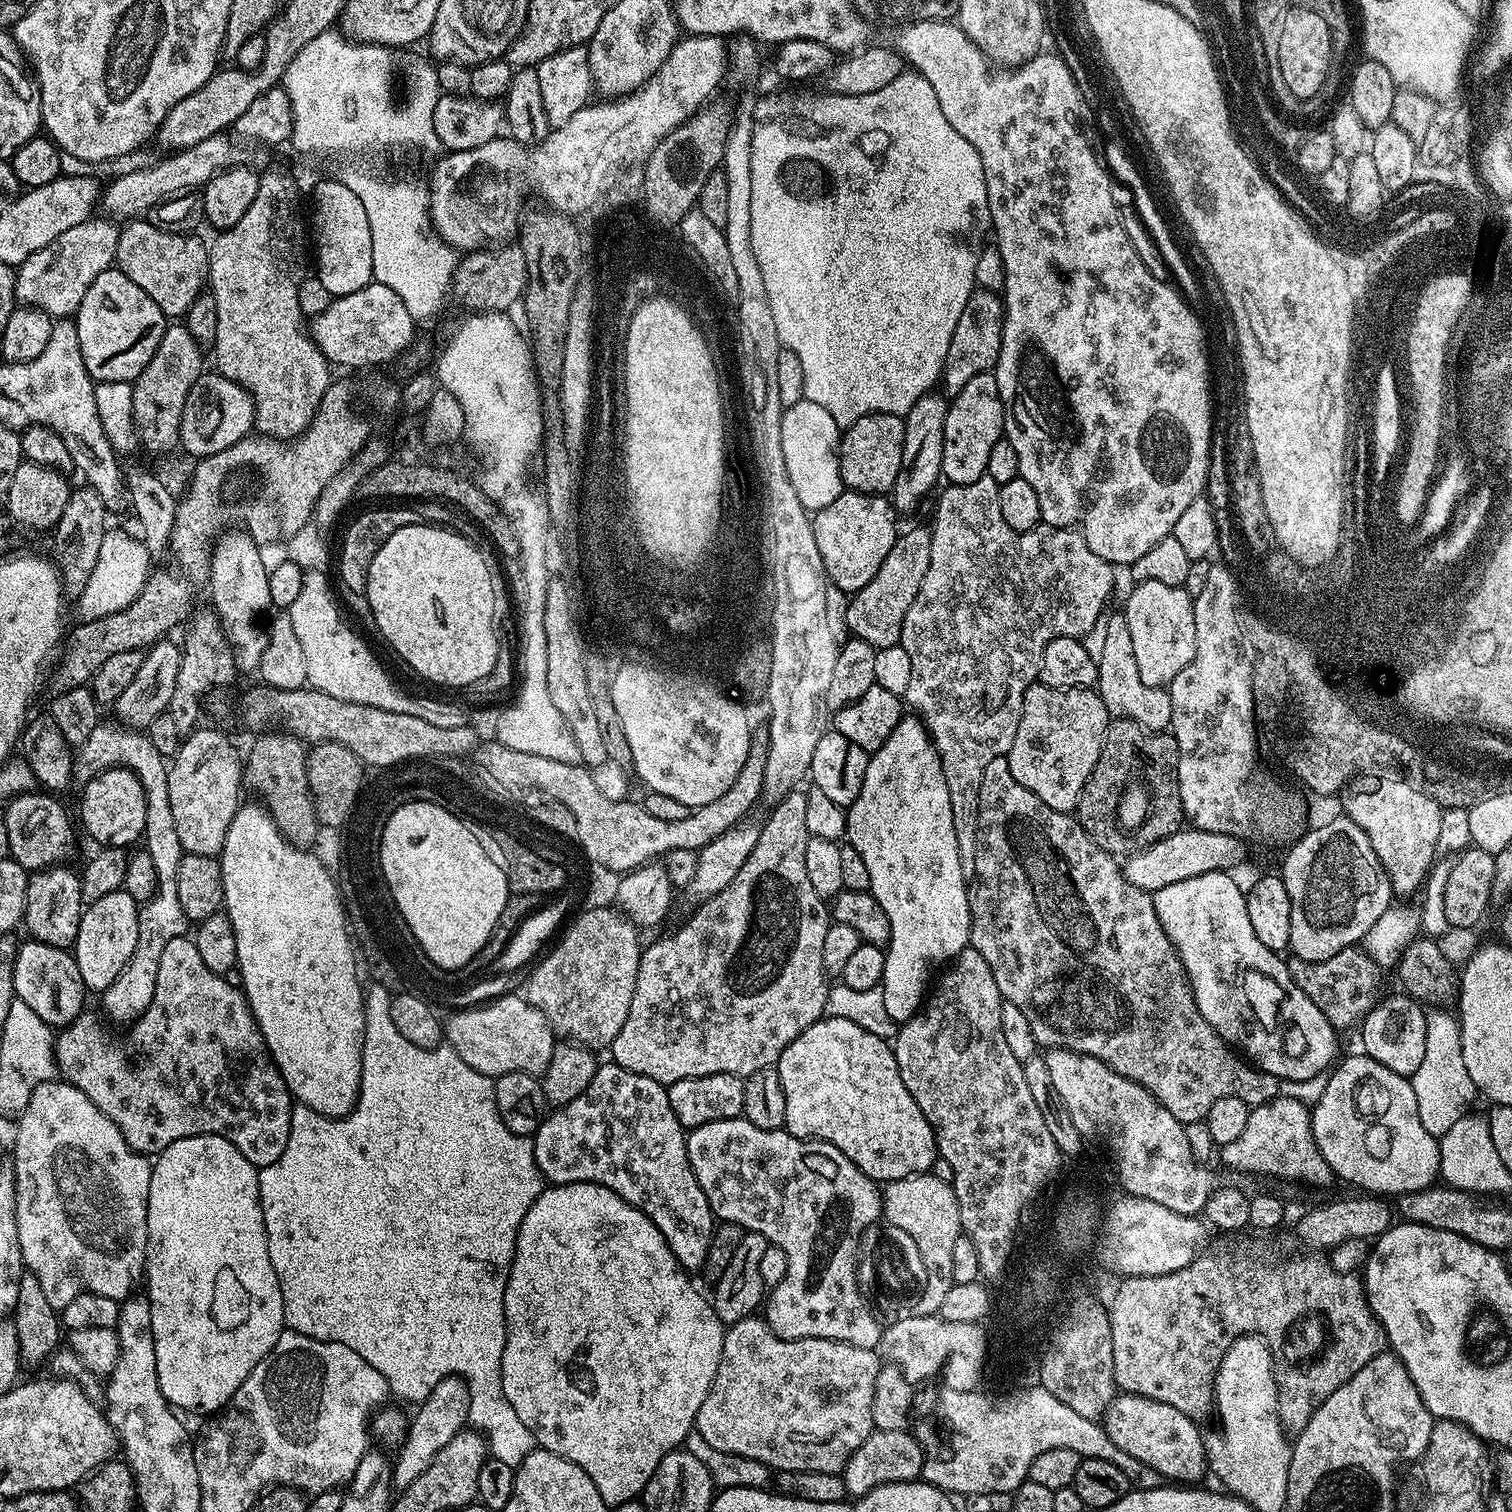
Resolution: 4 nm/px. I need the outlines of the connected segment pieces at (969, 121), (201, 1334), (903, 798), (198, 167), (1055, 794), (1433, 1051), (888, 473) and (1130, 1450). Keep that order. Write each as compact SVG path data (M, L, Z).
M913 20L905 23L901 28L904 29L896 36L896 44L894 43L895 51L900 53L905 65L911 66L915 71L920 73L922 78L926 78L926 82L930 82L930 86L934 89L934 98L938 98L938 106L942 106L942 114L946 114L946 122L950 122L950 126L954 126L954 130L958 134L962 134L962 138L966 138L966 142L970 142L970 146L974 146L974 150L978 150L978 158L982 158L982 170L986 174L986 198L988 199L988 209L992 219L990 228L991 231L996 231L994 247L999 250L1000 257L1004 263L1004 286L1002 289L1004 325L1002 326L1000 353L998 354L998 362L994 371L996 373L996 381L998 382L998 394L1002 394L1004 436L1010 442L1010 446L1014 446L1014 450L1018 454L1019 475L1026 482L1030 482L1034 494L1038 494L1040 518L1047 527L1071 528L1075 526L1079 531L1083 532L1086 546L1090 546L1090 550L1094 550L1094 554L1098 554L1098 558L1102 558L1113 566L1119 566L1119 564L1130 566L1134 562L1138 562L1138 558L1142 558L1142 554L1146 554L1146 550L1150 550L1156 543L1162 542L1162 538L1170 536L1174 530L1174 522L1178 522L1178 517L1190 507L1190 502L1194 502L1194 498L1205 495L1208 463L1212 454L1213 442L1213 393L1210 391L1209 353L1206 351L1205 326L1181 293L1167 279L1159 280L1154 278L1153 274L1150 274L1150 270L1143 265L1138 254L1135 253L1134 246L1131 245L1130 238L1127 237L1126 230L1123 229L1123 223L1120 221L1121 209L1112 196L1113 177L1102 163L1101 157L1097 153L1097 157L1092 153L1092 148L1088 145L1087 138L1080 133L1080 124L1076 121L1076 100L1078 104L1076 83L1066 66L1066 62L1062 62L1060 56L1055 54L1049 54L1049 56L1037 54L1033 60L1027 60L1022 65L1008 66L1003 70L996 70L996 73L992 73L988 72L989 65L986 63L985 56L978 50L978 46L974 46L970 42L970 38L966 38L966 34L960 29L959 23L952 20Z
M207 1134L178 1138L178 1142L170 1142L170 1146L166 1146L166 1150L159 1152L152 1164L146 1226L148 1227L148 1249L144 1251L143 1275L146 1280L148 1276L146 1295L150 1302L150 1326L154 1334L156 1369L160 1371L160 1392L168 1399L168 1403L172 1405L173 1409L179 1410L181 1413L219 1413L224 1405L231 1402L232 1395L238 1390L238 1386L242 1386L242 1382L246 1382L250 1370L254 1370L254 1366L258 1366L258 1362L262 1362L262 1358L266 1358L266 1354L270 1354L270 1350L274 1350L278 1338L286 1330L282 1290L278 1282L278 1274L274 1274L274 1266L270 1262L266 1226L262 1218L260 1173L226 1138Z
M900 719L894 734L890 734L890 738L886 738L886 742L869 755L862 790L858 790L858 798L847 809L847 843L862 854L866 874L870 874L868 891L878 906L886 910L886 918L890 922L882 987L886 1013L895 1022L909 1020L920 1011L933 979L932 971L943 969L955 960L962 949L969 947L972 934L968 905L970 888L962 874L962 862L958 862L958 838L954 834L954 813L950 811L946 774L942 774L940 755L924 727L924 721L911 719Z
M221 134L206 138L189 148L173 151L165 155L168 156L165 160L160 160L149 168L136 168L133 172L118 177L109 188L105 187L102 192L102 208L104 204L105 210L109 212L105 213L112 218L136 218L163 200L172 200L185 192L203 189L204 184L214 178L214 174L241 163L239 147L241 145L234 142L231 135Z
M1039 682L1032 684L1028 687L1024 695L1024 709L1018 722L1018 734L1014 734L1014 742L1010 746L1007 755L1010 774L1019 784L1026 786L1026 790L1038 794L1038 798L1042 798L1042 802L1046 802L1046 806L1050 806L1050 810L1071 813L1082 794L1082 786L1086 786L1086 778L1090 778L1090 770L1094 770L1094 762L1098 762L1098 754L1102 754L1102 742L1104 741L1104 735L1106 734L1109 723L1110 717L1106 706L1102 702L1099 691L1092 688L1051 688Z
M1432 1008L1426 1013L1426 1045L1422 1063L1410 1078L1418 1100L1418 1112L1426 1130L1434 1137L1442 1137L1458 1119L1469 1113L1470 1104L1478 1093L1473 1078L1467 1073L1462 1057L1459 1019L1443 1008Z
M871 412L869 416L858 418L858 422L843 429L840 437L840 477L845 489L853 492L864 492L868 496L891 493L894 482L898 478L898 470L902 466L903 437L903 419L894 414L882 414L881 412Z
M1118 1394L1105 1410L1102 1423L1106 1434L1110 1434L1110 1442L1114 1442L1118 1450L1126 1450L1126 1454L1138 1458L1138 1462L1146 1462L1146 1466L1158 1470L1165 1481L1192 1486L1203 1481L1200 1479L1204 1472L1206 1476L1209 1471L1208 1455L1204 1449L1206 1436L1200 1433L1201 1425L1166 1402Z

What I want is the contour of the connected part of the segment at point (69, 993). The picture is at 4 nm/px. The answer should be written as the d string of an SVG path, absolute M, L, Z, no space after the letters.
M28 938L17 947L14 962L14 990L16 999L26 1002L42 1022L59 1030L72 1023L85 1011L84 995L86 989L82 974L78 974L78 962L71 951Z

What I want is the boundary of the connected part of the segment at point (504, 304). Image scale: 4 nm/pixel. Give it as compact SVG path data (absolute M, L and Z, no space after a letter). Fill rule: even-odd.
M500 242L483 250L467 253L457 263L450 289L473 313L508 312L511 304L521 299L527 285L527 266L519 243Z

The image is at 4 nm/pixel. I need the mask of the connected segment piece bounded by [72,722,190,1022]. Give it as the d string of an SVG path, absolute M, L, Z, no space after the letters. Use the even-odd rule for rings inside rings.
M119 722L104 723L97 723L87 742L79 745L72 761L73 781L80 786L86 785L108 768L128 768L139 778L148 803L142 837L143 851L150 858L150 862L154 862L156 871L156 893L139 905L138 942L134 946L134 954L130 954L130 962L122 966L122 974L118 974L118 978L114 978L114 982L110 982L110 986L102 994L105 1017L108 1015L116 1020L131 1022L147 1010L150 1002L154 1002L154 986L158 986L158 962L162 962L162 954L167 944L174 938L185 935L190 928L190 921L182 910L182 902L178 902L176 881L180 859L186 853L182 842L178 842L174 814L170 814L169 765L166 763L166 757L154 750L154 742L150 742L150 738L143 731L129 728Z

